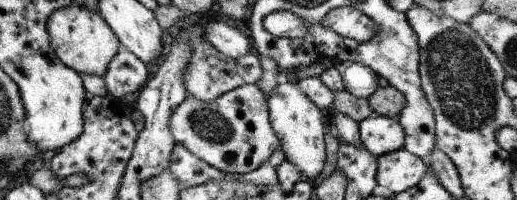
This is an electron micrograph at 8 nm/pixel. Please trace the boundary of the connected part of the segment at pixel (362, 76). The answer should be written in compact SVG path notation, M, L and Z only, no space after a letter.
M345 61L336 67L342 73L344 88L356 97L367 99L382 85L379 77L361 63Z

